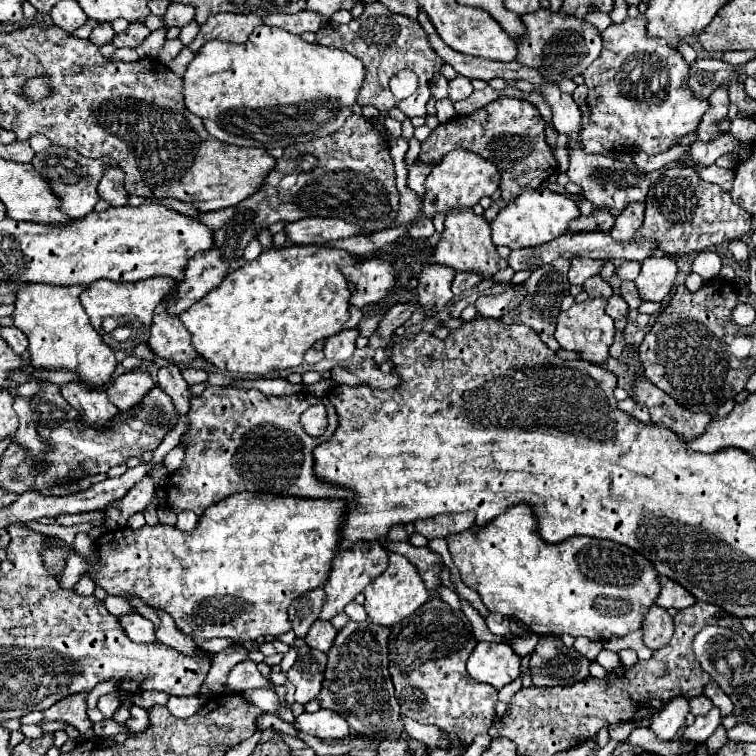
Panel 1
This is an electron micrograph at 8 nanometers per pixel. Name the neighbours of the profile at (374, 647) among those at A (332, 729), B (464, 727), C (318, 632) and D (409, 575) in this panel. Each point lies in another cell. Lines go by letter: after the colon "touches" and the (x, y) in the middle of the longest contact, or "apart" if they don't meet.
A: touches (339, 714)
B: touches (389, 673)
C: touches (333, 641)
D: touches (378, 624)

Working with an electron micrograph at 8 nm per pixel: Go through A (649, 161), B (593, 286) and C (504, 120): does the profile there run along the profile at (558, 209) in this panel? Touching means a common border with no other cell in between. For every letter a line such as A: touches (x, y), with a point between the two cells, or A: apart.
A: apart
B: apart
C: touches (515, 198)

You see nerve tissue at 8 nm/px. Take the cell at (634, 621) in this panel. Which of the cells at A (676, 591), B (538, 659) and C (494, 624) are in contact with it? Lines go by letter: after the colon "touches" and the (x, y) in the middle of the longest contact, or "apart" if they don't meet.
A: touches (660, 589)
B: touches (549, 635)
C: touches (501, 614)

